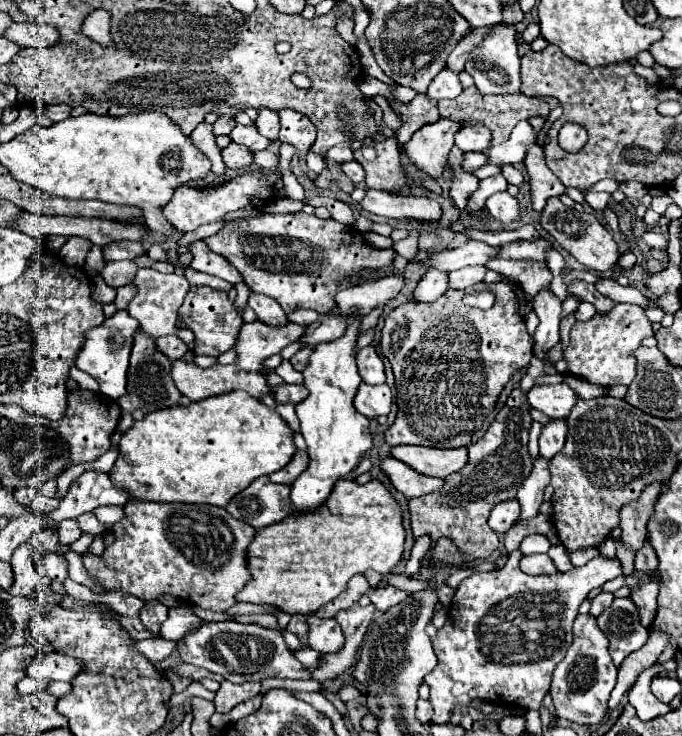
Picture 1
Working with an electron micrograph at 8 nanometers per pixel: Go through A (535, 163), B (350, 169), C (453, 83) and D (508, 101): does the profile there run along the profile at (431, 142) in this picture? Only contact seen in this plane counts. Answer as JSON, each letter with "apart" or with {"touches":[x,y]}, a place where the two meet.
{"A":"apart","B":"apart","C":"apart","D":{"touches":[452,120]}}

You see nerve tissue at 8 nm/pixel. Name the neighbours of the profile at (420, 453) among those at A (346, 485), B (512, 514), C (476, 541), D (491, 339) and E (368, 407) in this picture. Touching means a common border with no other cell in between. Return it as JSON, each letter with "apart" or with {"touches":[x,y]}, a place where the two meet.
{"A":"apart","B":"apart","C":{"touches":[459,468]},"D":{"touches":[428,446]},"E":"apart"}

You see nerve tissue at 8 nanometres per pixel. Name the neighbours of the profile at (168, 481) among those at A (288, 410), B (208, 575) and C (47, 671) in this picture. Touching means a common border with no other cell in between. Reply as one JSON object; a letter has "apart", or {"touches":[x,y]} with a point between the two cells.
{"A":{"touches":[284,420]},"B":{"touches":[177,502]},"C":"apart"}

